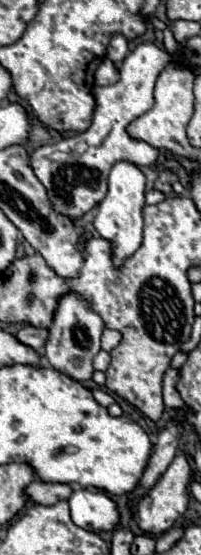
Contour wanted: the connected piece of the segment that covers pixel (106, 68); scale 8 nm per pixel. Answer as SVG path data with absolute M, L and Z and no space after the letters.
M103 59L103 63L97 67L97 77L94 79L95 85L111 85L117 79L119 79L119 71L113 65L113 61L111 59Z

